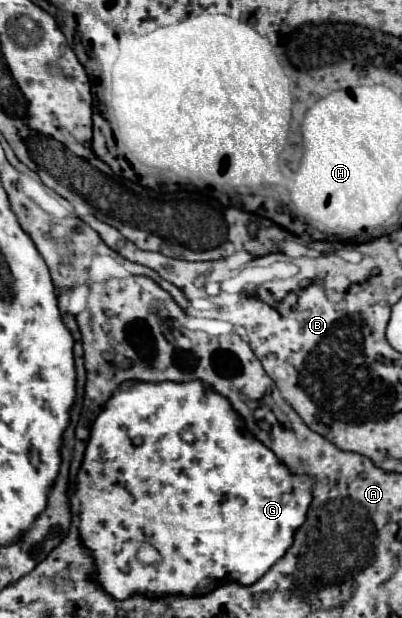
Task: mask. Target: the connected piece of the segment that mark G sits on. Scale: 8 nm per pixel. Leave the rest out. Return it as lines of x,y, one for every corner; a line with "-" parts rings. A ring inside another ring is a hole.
200,381
192,383
124,383
112,399
106,403
106,409
96,417
92,435
86,447
84,463
78,473
78,495
80,495
80,531
84,545
94,553
96,571
100,585
116,599
126,599
132,593
148,593
148,595
166,595
166,593
184,593
196,595
202,593
202,583
210,581
236,581
242,585
250,585
258,581
290,547
294,529
300,527
306,519
306,509
312,501
310,495
310,479
292,475
288,469
276,459
276,455
266,449
262,443
252,439
242,425
242,419
230,409
226,397
220,397
212,391
204,391
-
150,543
158,549
158,563
142,563
138,561
140,545

